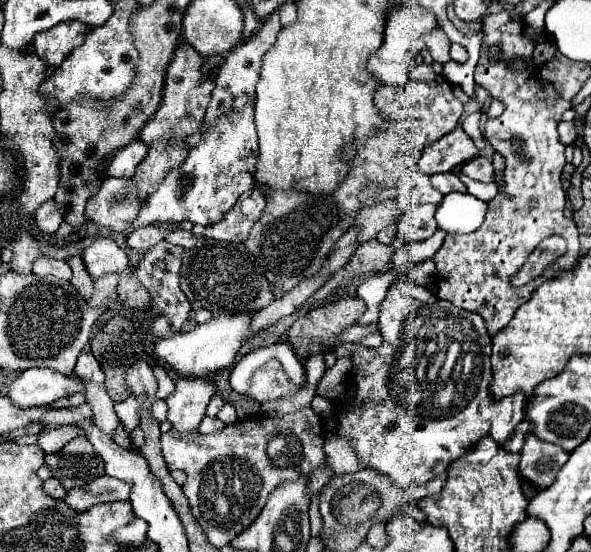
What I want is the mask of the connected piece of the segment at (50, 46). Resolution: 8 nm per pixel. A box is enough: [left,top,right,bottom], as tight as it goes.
[33,21,91,67]

